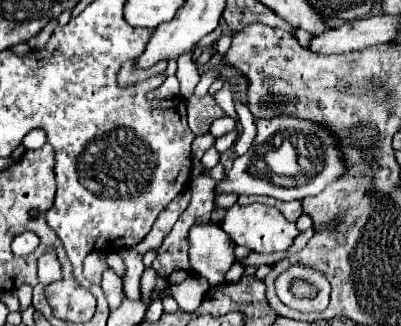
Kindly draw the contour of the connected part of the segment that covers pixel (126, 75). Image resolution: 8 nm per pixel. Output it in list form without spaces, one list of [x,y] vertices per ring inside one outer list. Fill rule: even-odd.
[[[133,60],[124,62],[117,75],[120,86],[129,86],[147,78],[153,77],[166,70],[167,61],[161,61],[148,69],[136,69]]]

